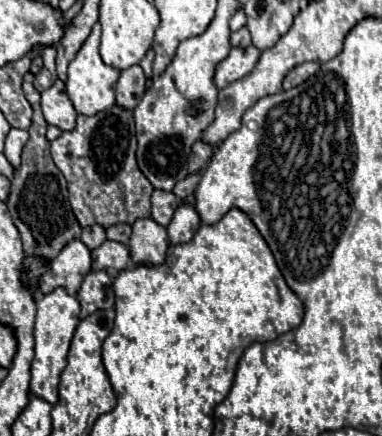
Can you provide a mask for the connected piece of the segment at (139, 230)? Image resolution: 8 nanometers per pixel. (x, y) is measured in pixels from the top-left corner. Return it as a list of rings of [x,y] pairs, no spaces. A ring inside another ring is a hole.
[[[138,219],[138,223],[132,227],[128,247],[134,265],[162,265],[170,241],[162,225],[154,223],[152,219]]]

